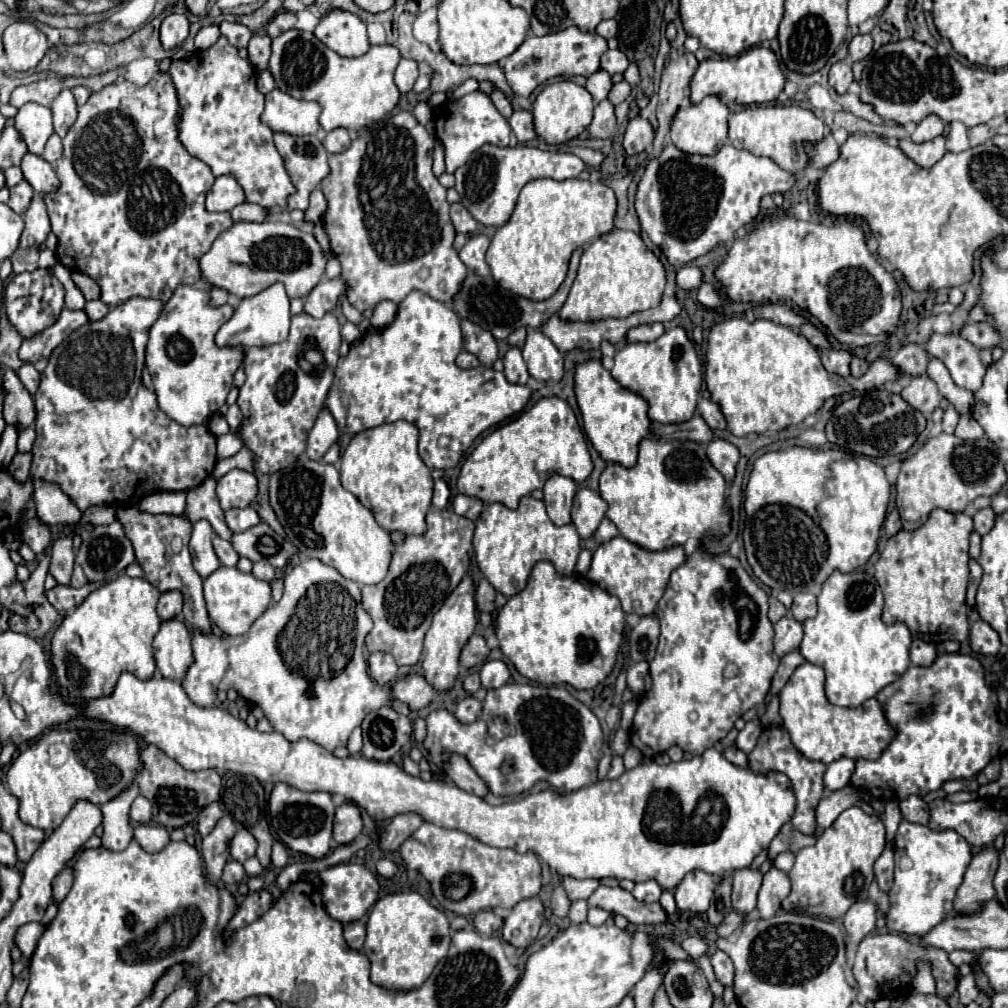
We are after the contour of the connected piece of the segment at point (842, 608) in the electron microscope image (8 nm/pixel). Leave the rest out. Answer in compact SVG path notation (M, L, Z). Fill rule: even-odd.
M835 571L823 583L817 603L819 613L803 621L805 635L799 651L809 663L825 669L825 693L829 703L859 707L907 671L911 633L903 623L887 625L881 621L883 593L873 577L867 573Z

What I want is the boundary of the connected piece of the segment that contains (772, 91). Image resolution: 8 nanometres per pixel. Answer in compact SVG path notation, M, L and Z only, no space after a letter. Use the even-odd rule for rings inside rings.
M751 47L749 51L727 57L727 59L707 59L701 61L693 79L691 79L691 101L699 103L707 95L717 95L725 105L739 103L771 103L779 97L785 87L785 75L779 67L777 55L767 47Z

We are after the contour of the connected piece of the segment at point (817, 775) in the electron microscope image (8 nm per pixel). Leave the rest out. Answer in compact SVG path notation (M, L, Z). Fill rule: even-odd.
M765 727L753 753L749 753L749 767L753 767L753 771L757 773L765 773L769 769L773 771L781 771L785 773L791 783L793 783L793 791L795 791L795 797L797 797L797 807L795 807L795 815L791 819L791 823L805 835L813 833L817 823L815 823L815 809L821 801L821 795L823 795L823 773L825 773L825 763L821 761L809 761L805 759L791 743L789 739L789 733L783 729L783 727ZM781 729L781 731L779 731ZM753 759L753 763L751 763Z

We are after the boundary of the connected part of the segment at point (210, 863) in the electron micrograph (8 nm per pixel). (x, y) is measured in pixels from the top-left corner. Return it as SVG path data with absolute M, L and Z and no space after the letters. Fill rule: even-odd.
M229 815L221 817L215 825L215 829L203 839L203 859L205 859L205 869L207 869L207 877L211 883L221 879L223 867L229 859L229 841L235 835L235 823Z

